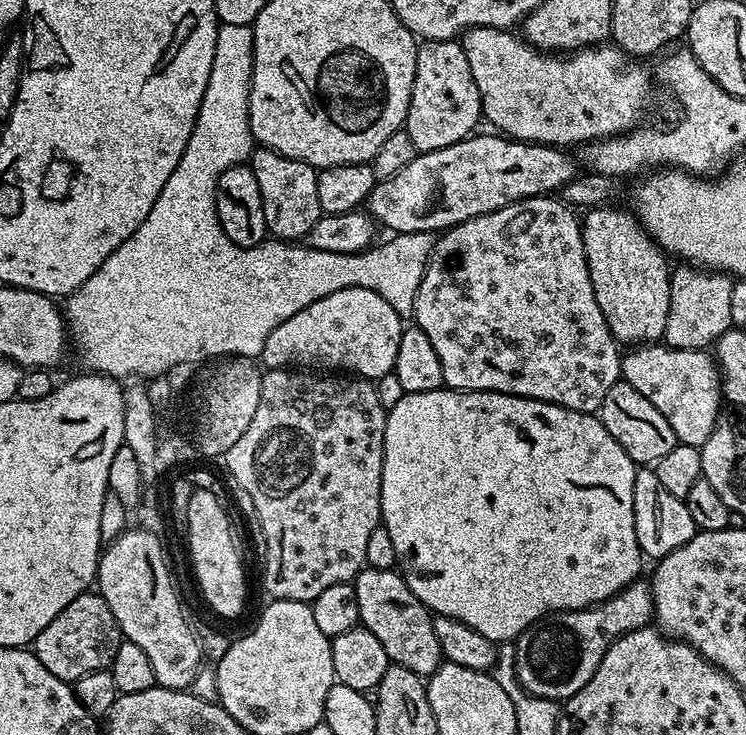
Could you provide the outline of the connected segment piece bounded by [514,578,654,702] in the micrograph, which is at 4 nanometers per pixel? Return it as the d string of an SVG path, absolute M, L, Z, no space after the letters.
M637 578L618 594L592 608L577 612L553 612L535 620L516 637L516 677L520 687L531 696L563 702L569 700L590 678L615 640L653 623L652 590L649 581Z

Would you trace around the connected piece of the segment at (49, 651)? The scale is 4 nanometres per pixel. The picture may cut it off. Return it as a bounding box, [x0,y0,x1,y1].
[34,591,122,682]

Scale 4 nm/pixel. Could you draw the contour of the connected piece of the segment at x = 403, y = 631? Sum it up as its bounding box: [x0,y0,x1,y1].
[354,566,442,678]

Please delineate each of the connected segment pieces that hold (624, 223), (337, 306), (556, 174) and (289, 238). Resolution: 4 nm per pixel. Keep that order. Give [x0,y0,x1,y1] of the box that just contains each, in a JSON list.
[[582,206,670,345],[259,288,405,381],[366,134,578,234],[250,147,321,242]]

